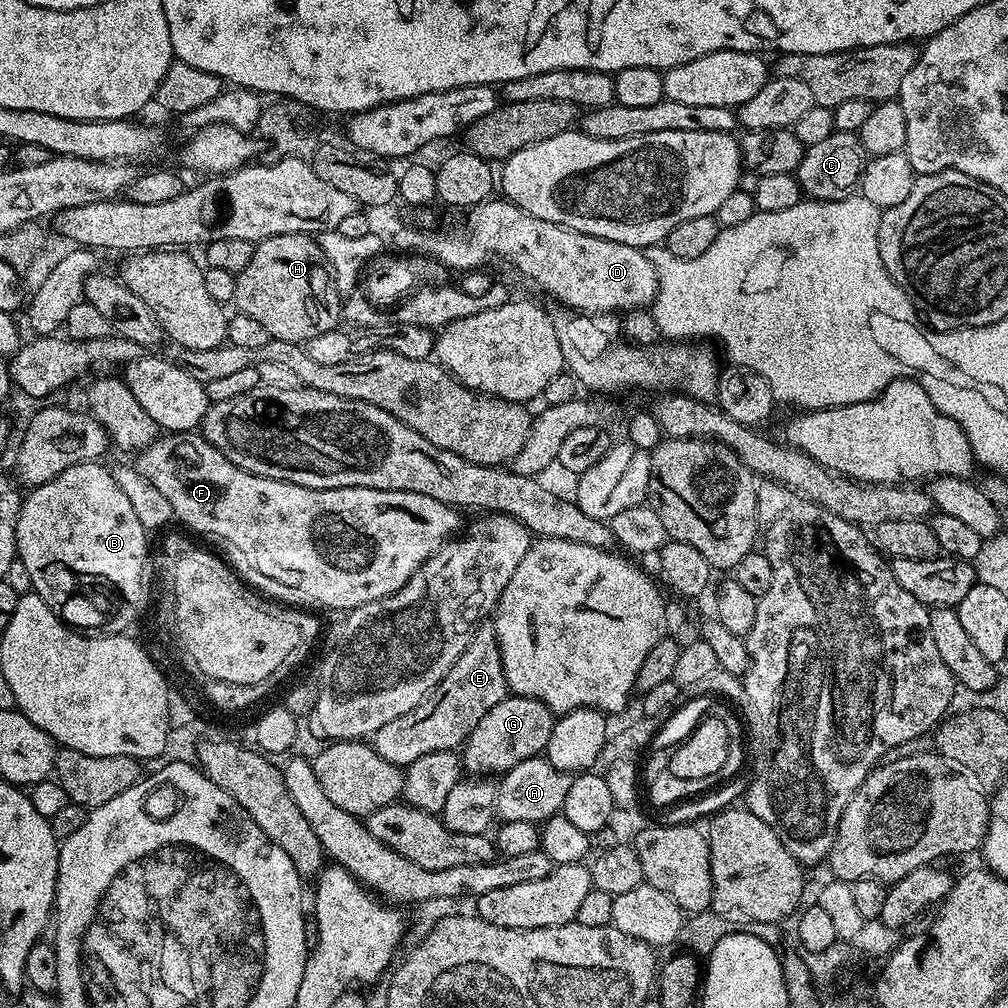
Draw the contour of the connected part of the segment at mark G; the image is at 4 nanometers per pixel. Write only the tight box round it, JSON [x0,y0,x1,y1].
[462,694,557,774]

